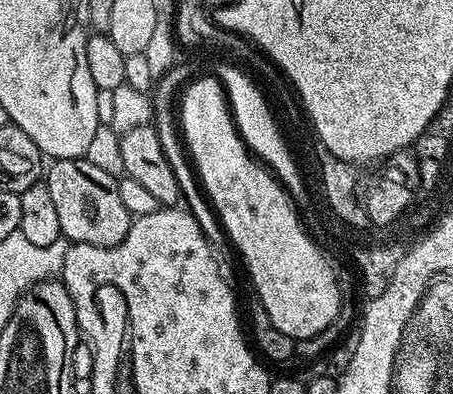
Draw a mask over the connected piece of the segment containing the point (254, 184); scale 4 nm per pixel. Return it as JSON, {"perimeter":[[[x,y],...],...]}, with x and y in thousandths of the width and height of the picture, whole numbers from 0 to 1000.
{"perimeter":[[[437,195],[417,211],[395,251],[395,330],[404,345],[406,371],[422,396],[422,414],[430,426],[433,442],[439,447],[442,472],[448,477],[450,492],[457,497],[470,533],[477,538],[477,548],[494,579],[503,614],[523,637],[525,632],[532,635],[532,647],[541,655],[543,673],[550,675],[550,698],[558,706],[561,734],[567,736],[565,756],[589,784],[589,794],[598,805],[607,835],[616,835],[616,845],[634,845],[634,855],[642,855],[649,865],[675,860],[713,835],[722,835],[722,825],[731,825],[731,815],[740,815],[740,805],[753,782],[748,751],[737,739],[735,708],[728,706],[728,688],[720,680],[717,668],[702,655],[700,637],[675,614],[673,599],[664,596],[664,586],[656,584],[656,566],[649,566],[649,538],[653,530],[645,525],[645,518],[629,515],[631,503],[627,495],[620,495],[620,485],[611,482],[611,464],[594,464],[594,444],[585,444],[585,434],[567,434],[567,424],[558,424],[558,414],[550,414],[550,401],[541,396],[541,383],[532,383],[532,363],[523,363],[523,343],[514,343],[514,322],[506,322],[506,292],[497,292],[499,231],[490,221],[486,203],[477,195],[453,198]]]}

